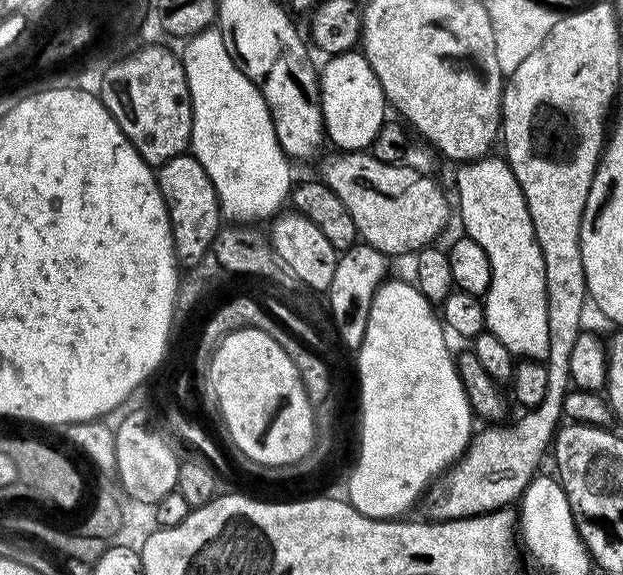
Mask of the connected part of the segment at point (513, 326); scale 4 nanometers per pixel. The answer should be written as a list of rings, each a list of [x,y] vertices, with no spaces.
[[[487,156],[468,162],[457,167],[458,170],[458,206],[456,202],[456,210],[462,213],[462,226],[465,237],[476,240],[476,244],[480,244],[480,248],[484,248],[484,252],[488,252],[488,264],[492,264],[492,280],[490,286],[486,289],[484,295],[484,305],[486,308],[486,330],[494,334],[504,344],[504,348],[508,348],[510,353],[522,360],[542,360],[547,357],[549,352],[548,338],[548,308],[546,307],[546,290],[545,290],[545,266],[544,256],[541,255],[540,244],[533,232],[532,217],[529,215],[528,204],[525,203],[524,192],[521,191],[520,184],[517,183],[516,176],[513,175],[512,168],[509,166],[505,157]]]

